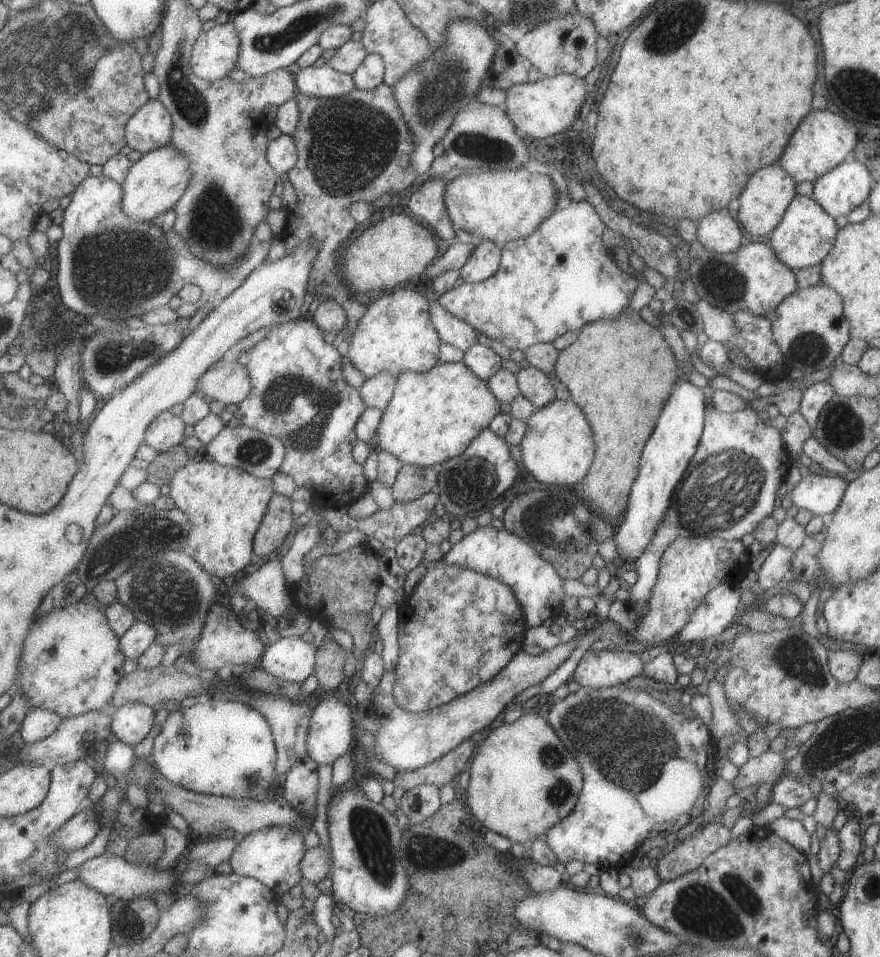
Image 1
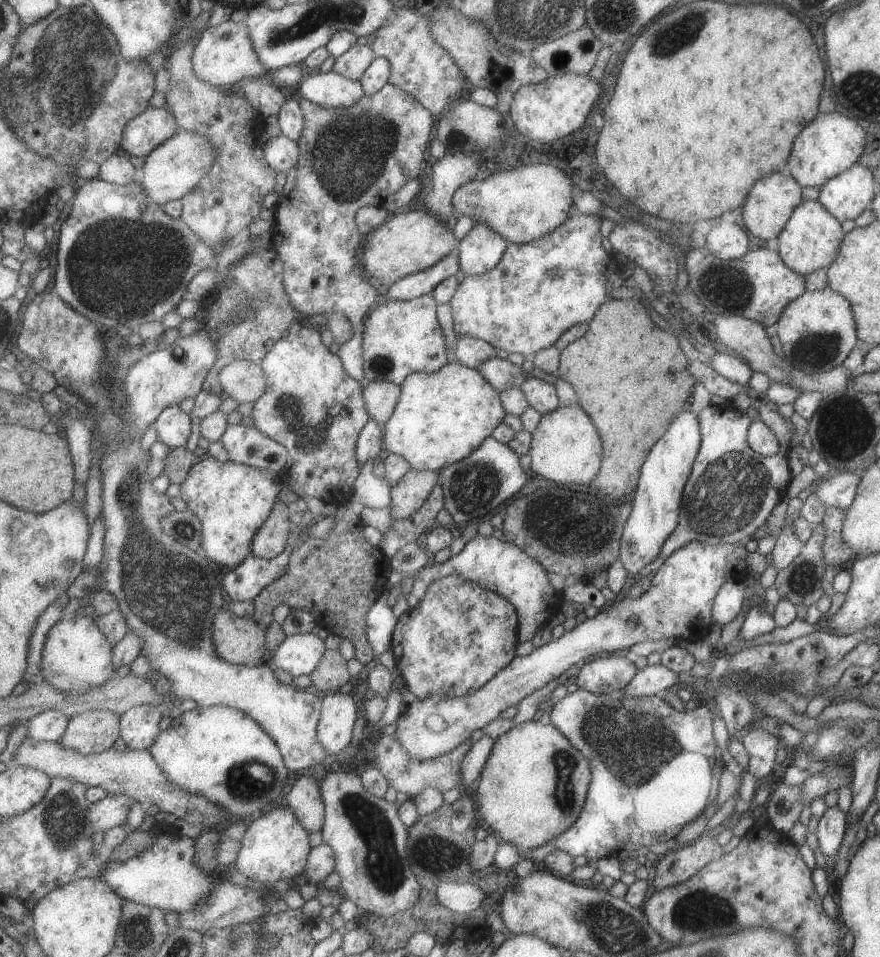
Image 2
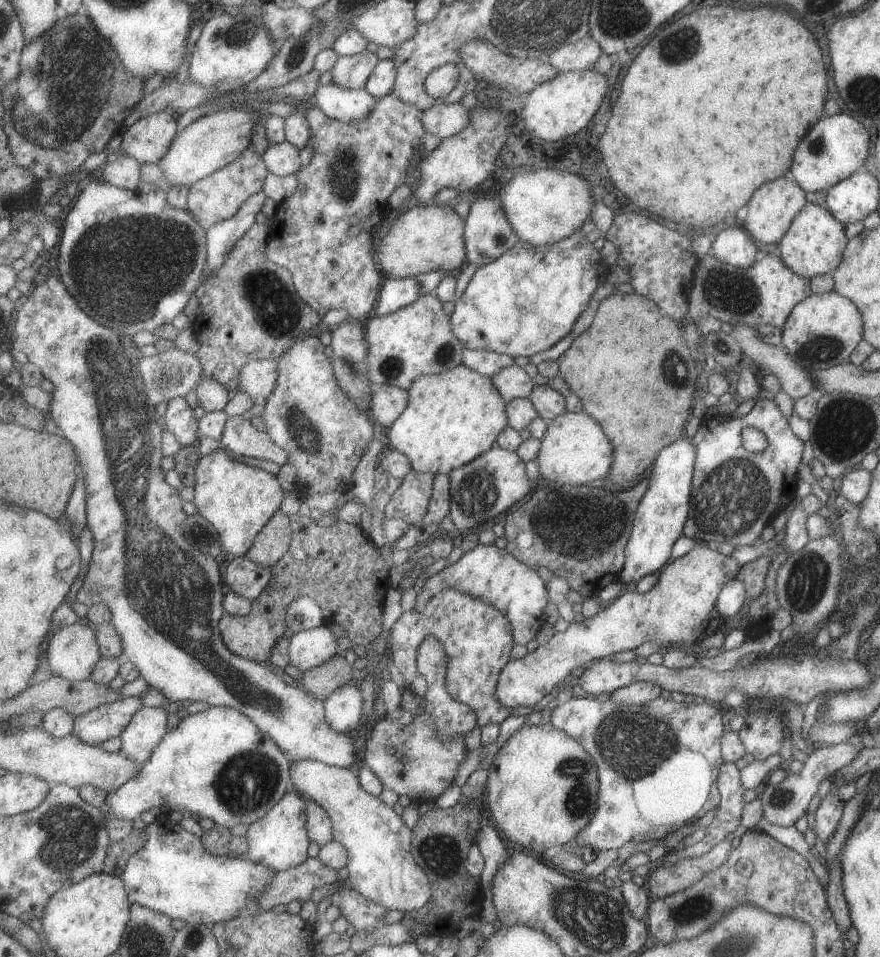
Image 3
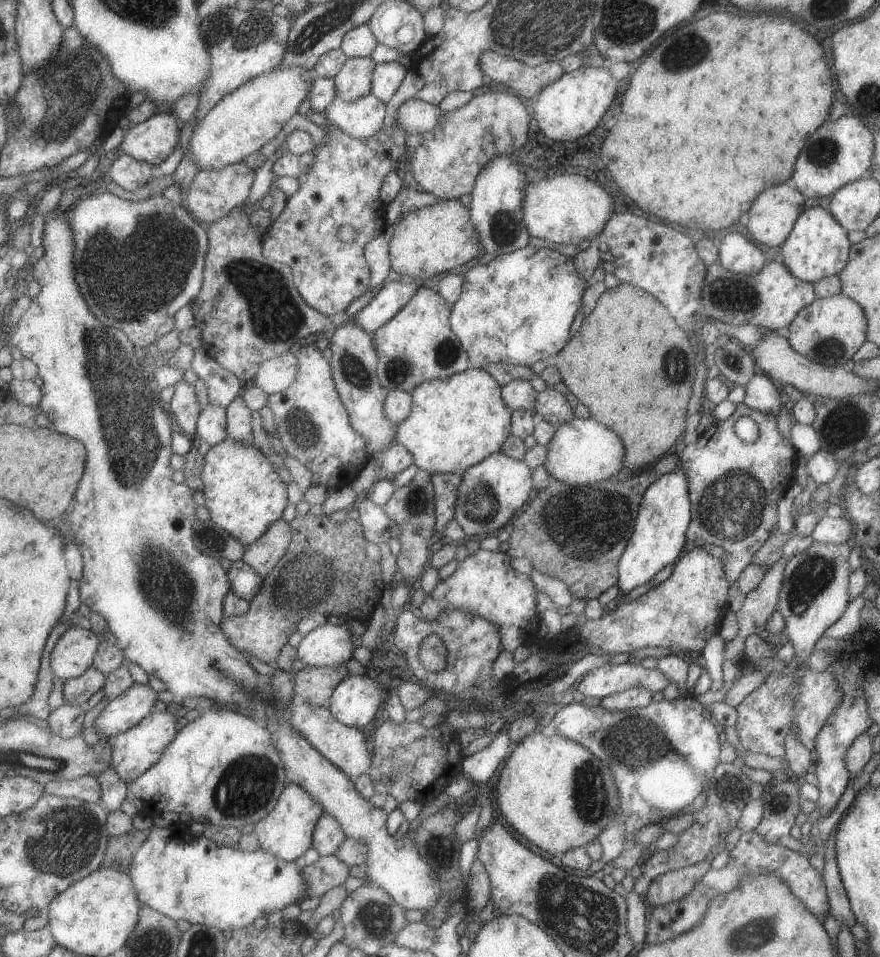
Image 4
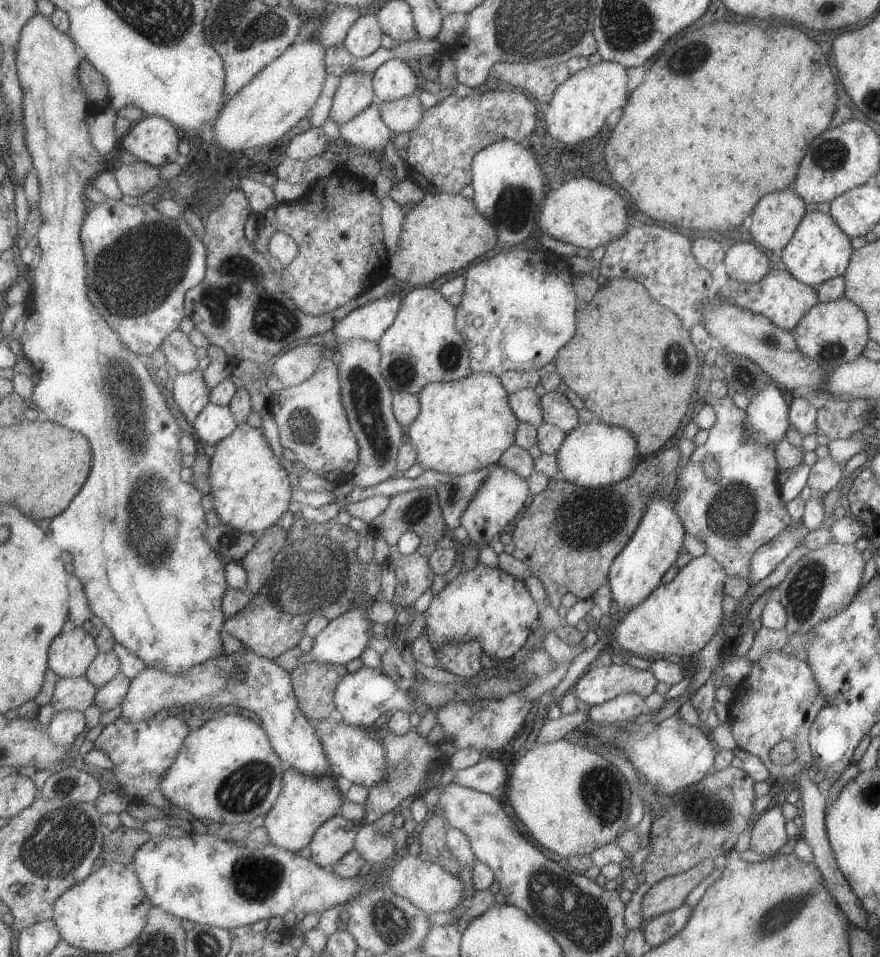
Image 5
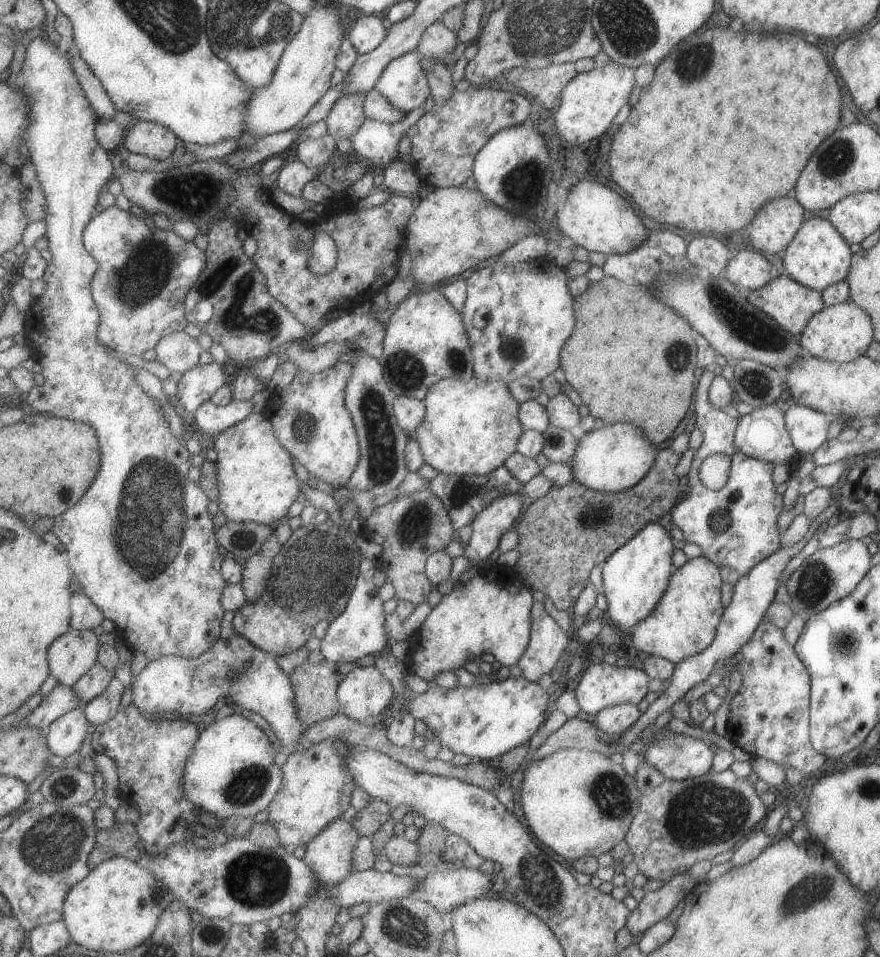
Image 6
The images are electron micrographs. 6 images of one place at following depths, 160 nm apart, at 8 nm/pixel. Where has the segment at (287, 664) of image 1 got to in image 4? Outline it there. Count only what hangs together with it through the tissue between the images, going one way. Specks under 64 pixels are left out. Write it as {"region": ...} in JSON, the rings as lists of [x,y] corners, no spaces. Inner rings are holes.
{"region":[[[321,625],[303,636],[298,656],[307,665],[347,664],[356,655],[356,638],[351,625]]]}

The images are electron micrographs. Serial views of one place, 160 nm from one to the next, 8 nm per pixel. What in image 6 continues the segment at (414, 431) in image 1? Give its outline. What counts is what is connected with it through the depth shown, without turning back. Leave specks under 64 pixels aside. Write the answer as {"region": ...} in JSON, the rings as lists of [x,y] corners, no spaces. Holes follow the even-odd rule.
{"region":[[[476,376],[471,380],[457,380],[457,379],[443,379],[437,384],[434,384],[429,390],[426,402],[426,417],[423,422],[418,426],[416,432],[416,439],[422,446],[423,454],[425,455],[426,462],[431,467],[436,469],[439,473],[445,473],[446,475],[486,475],[494,470],[497,470],[501,465],[505,465],[507,459],[518,451],[518,444],[520,443],[521,437],[526,431],[524,424],[520,419],[520,401],[517,400],[516,396],[513,396],[509,384],[505,381],[484,381],[478,379]]]}

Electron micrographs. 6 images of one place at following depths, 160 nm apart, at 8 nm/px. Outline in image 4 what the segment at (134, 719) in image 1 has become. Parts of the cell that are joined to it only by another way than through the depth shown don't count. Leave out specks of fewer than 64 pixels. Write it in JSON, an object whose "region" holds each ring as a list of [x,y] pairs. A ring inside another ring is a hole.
{"region":[[[155,710],[136,727],[121,734],[113,735],[107,738],[104,743],[109,744],[113,749],[111,765],[115,767],[119,776],[130,785],[163,758],[167,747],[177,738],[179,733],[177,718],[171,712]]]}

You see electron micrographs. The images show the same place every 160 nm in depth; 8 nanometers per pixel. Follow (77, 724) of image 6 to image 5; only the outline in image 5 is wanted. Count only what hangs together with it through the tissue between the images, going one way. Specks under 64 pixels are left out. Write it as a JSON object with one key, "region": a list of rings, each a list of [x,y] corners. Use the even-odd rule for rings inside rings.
{"region":[[[67,709],[54,713],[47,732],[53,742],[60,747],[69,749],[77,742],[77,738],[87,730],[83,711]]]}

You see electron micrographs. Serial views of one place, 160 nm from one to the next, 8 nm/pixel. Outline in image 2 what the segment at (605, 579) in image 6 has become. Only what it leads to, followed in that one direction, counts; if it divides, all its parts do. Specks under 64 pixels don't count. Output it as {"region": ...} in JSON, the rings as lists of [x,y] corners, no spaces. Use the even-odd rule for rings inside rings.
{"region":[[[688,406],[671,420],[666,431],[655,441],[645,457],[640,468],[638,483],[631,494],[632,509],[624,524],[620,538],[620,561],[629,576],[637,574],[641,568],[653,561],[661,550],[662,544],[673,532],[678,521],[679,507],[681,506],[682,492],[690,473],[691,465],[697,456],[700,445],[699,423]]]}

